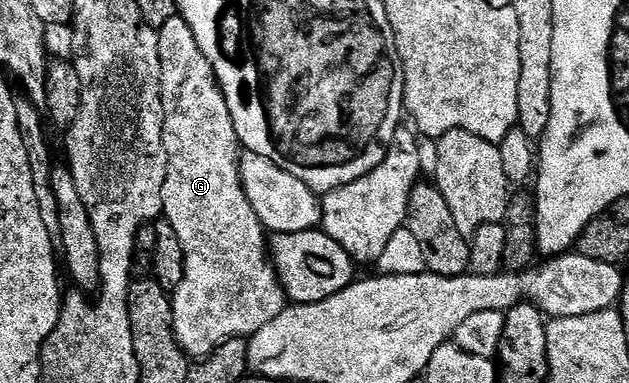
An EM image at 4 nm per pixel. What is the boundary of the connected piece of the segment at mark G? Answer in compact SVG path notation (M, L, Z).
M173 16L169 23L165 23L158 29L159 54L161 55L161 103L163 104L163 142L165 143L165 155L167 156L167 174L165 175L165 187L163 188L163 217L177 231L177 239L181 239L181 251L185 251L185 279L173 291L171 297L171 310L173 311L173 328L175 338L182 347L183 352L191 359L207 357L226 341L232 341L235 337L250 338L252 333L261 331L265 323L273 323L277 315L286 309L289 302L287 293L283 290L283 284L279 282L279 274L275 272L274 264L269 252L269 234L263 228L261 219L257 217L257 211L253 209L253 203L249 203L249 195L245 195L245 187L241 183L239 174L239 159L241 156L241 142L237 131L233 127L233 119L229 115L229 107L219 81L215 78L215 69L205 59L201 47L197 47L197 35L193 35L193 27L185 23L181 16Z

